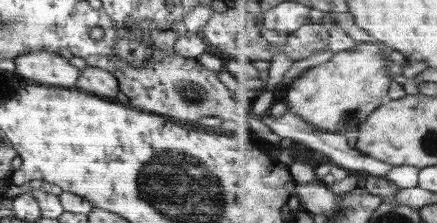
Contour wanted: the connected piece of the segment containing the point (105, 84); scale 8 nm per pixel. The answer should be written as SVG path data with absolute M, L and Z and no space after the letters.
M89 65L80 70L76 80L76 87L86 93L111 100L115 100L117 93L120 91L118 80L110 72Z

